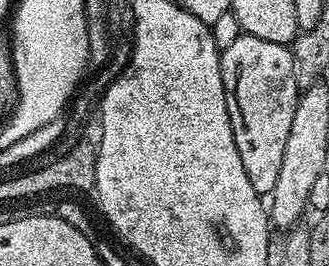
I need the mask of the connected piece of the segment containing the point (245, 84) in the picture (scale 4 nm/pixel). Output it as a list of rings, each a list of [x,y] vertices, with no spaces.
[[[240,33],[229,48],[221,51],[219,67],[237,156],[241,156],[249,184],[259,195],[270,195],[277,184],[277,176],[281,176],[281,160],[301,93],[293,76],[293,56],[286,46]]]

